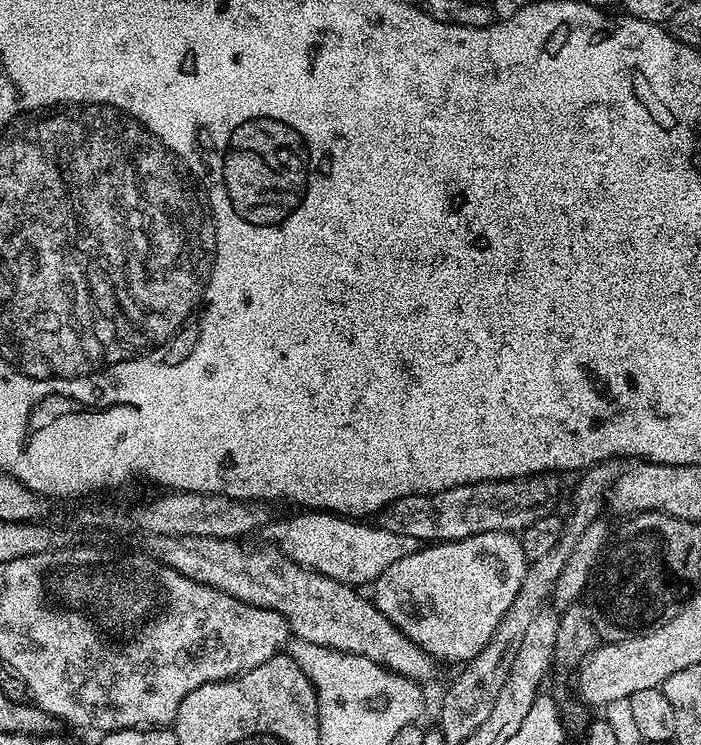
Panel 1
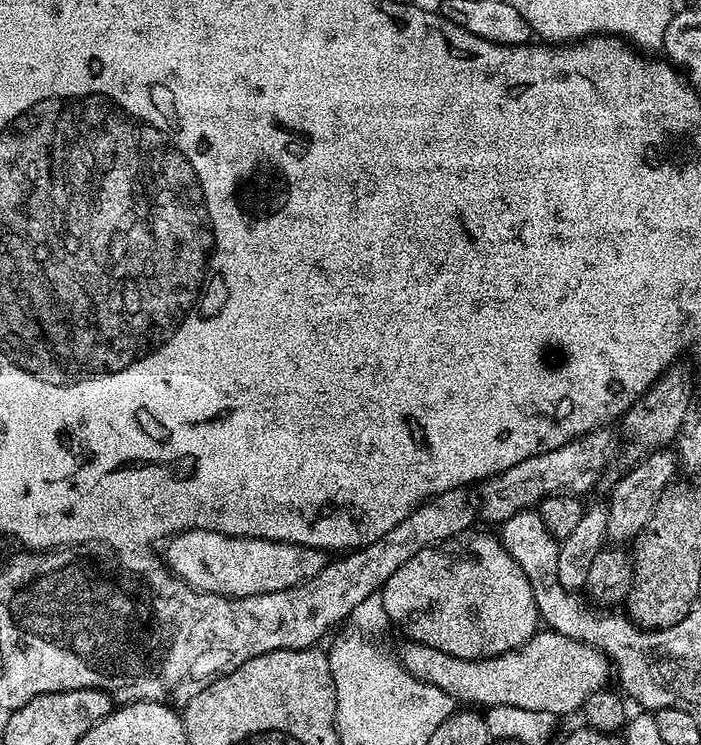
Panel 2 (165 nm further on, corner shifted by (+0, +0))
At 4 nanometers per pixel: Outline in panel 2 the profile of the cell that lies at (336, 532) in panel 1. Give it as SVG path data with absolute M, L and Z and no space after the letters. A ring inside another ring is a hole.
M190 528L167 541L162 559L172 575L199 592L239 598L267 592L281 592L314 578L324 569L326 556L319 548L307 548L277 540L249 536L223 536L217 532Z

